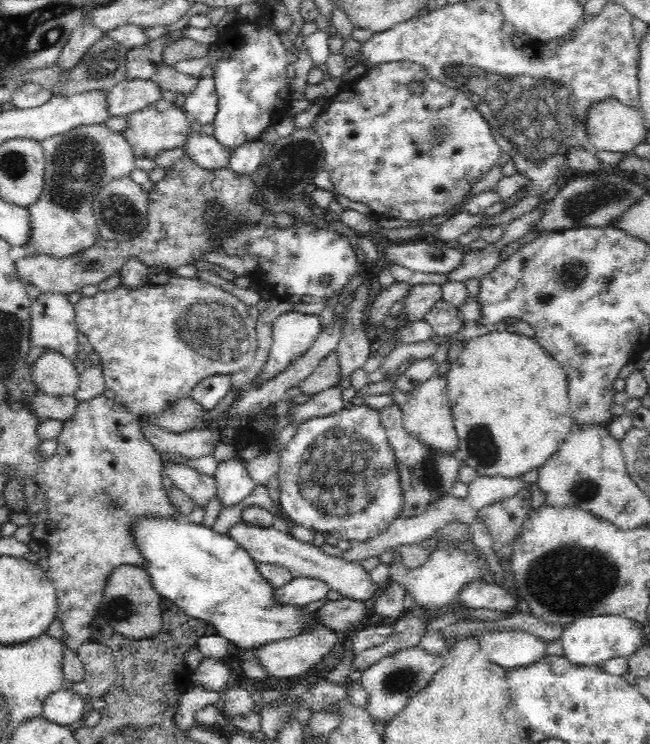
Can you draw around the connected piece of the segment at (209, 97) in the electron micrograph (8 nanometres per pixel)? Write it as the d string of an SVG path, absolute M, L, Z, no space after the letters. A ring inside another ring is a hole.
M213 77L199 78L196 86L185 97L182 108L187 111L186 118L197 120L201 125L212 123L217 113L217 92Z

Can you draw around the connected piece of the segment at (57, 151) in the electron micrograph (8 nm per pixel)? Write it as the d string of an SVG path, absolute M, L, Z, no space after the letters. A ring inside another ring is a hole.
M105 123L72 128L68 132L50 136L39 144L42 146L45 160L44 186L38 200L27 207L31 231L25 244L26 252L68 258L76 252L84 252L100 239L100 231L94 216L94 198L100 192L100 188L104 188L109 182L129 176L131 170L135 168L134 161L137 158L125 137L121 133L112 132Z

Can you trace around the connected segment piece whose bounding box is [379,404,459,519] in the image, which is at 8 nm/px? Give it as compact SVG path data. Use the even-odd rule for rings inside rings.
M393 404L379 410L382 427L392 447L402 487L403 509L398 517L407 519L418 516L427 506L442 496L451 495L452 484L458 481L459 460L449 452L438 452L414 438L403 425L403 413Z

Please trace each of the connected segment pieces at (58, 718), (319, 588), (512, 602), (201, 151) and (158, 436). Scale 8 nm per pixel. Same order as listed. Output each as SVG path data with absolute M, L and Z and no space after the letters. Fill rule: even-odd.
M60 689L48 695L41 716L54 724L69 726L82 718L86 701L72 689Z
M304 577L292 578L284 586L274 589L273 598L282 606L293 604L304 607L310 602L325 598L329 590L329 586L322 580Z
M474 579L464 585L459 592L458 602L467 608L486 608L486 610L507 611L518 604L514 595L496 583Z
M191 131L182 147L185 155L191 158L200 168L216 170L228 166L232 150L226 149L217 138L204 133Z
M141 422L142 433L157 451L181 456L186 460L213 454L216 443L221 440L221 431L191 429L174 434L148 422Z

